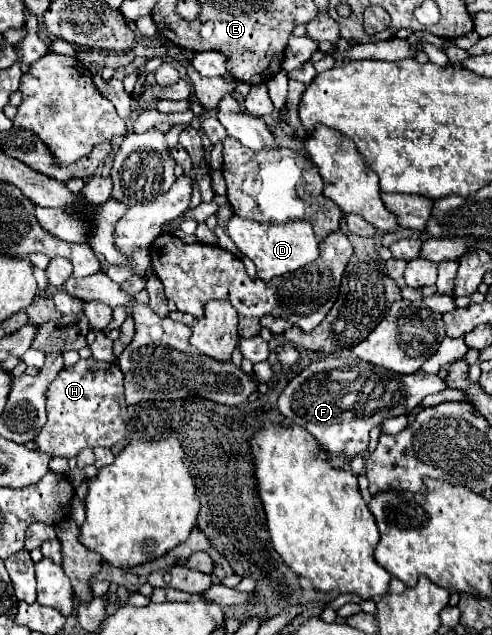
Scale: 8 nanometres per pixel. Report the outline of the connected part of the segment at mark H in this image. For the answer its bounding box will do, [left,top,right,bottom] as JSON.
[36,358,126,458]

